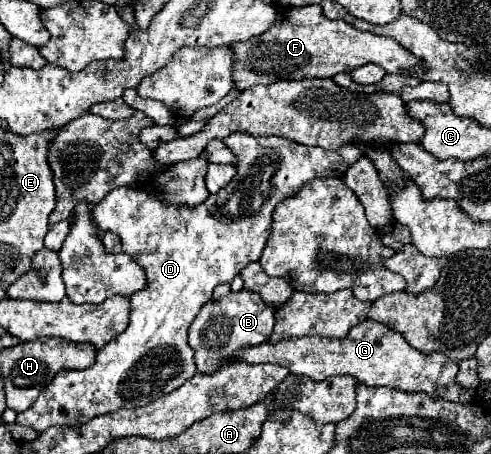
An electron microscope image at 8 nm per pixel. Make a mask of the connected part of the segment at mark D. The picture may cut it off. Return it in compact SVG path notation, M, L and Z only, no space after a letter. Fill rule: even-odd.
M236 132L224 140L228 148L238 156L236 176L232 182L216 194L210 194L206 202L188 208L166 204L146 190L138 188L114 188L104 196L102 202L92 210L92 218L102 232L114 232L122 238L122 248L128 256L132 256L146 272L146 288L136 292L130 298L130 324L128 328L110 340L96 354L96 362L86 370L62 370L58 372L40 392L36 402L18 414L16 422L28 426L36 432L46 430L50 426L72 426L74 422L88 422L100 414L116 412L120 408L138 408L154 402L156 398L180 388L186 380L190 380L198 370L194 364L194 350L188 344L188 328L200 308L212 298L212 290L222 282L232 282L240 270L256 262L262 256L264 244L268 240L272 212L278 202L296 194L308 180L314 178L342 178L348 166L352 166L364 152L356 144L344 144L338 152L328 152L324 148L304 148L302 144L294 144L292 140L278 136L246 136Z

